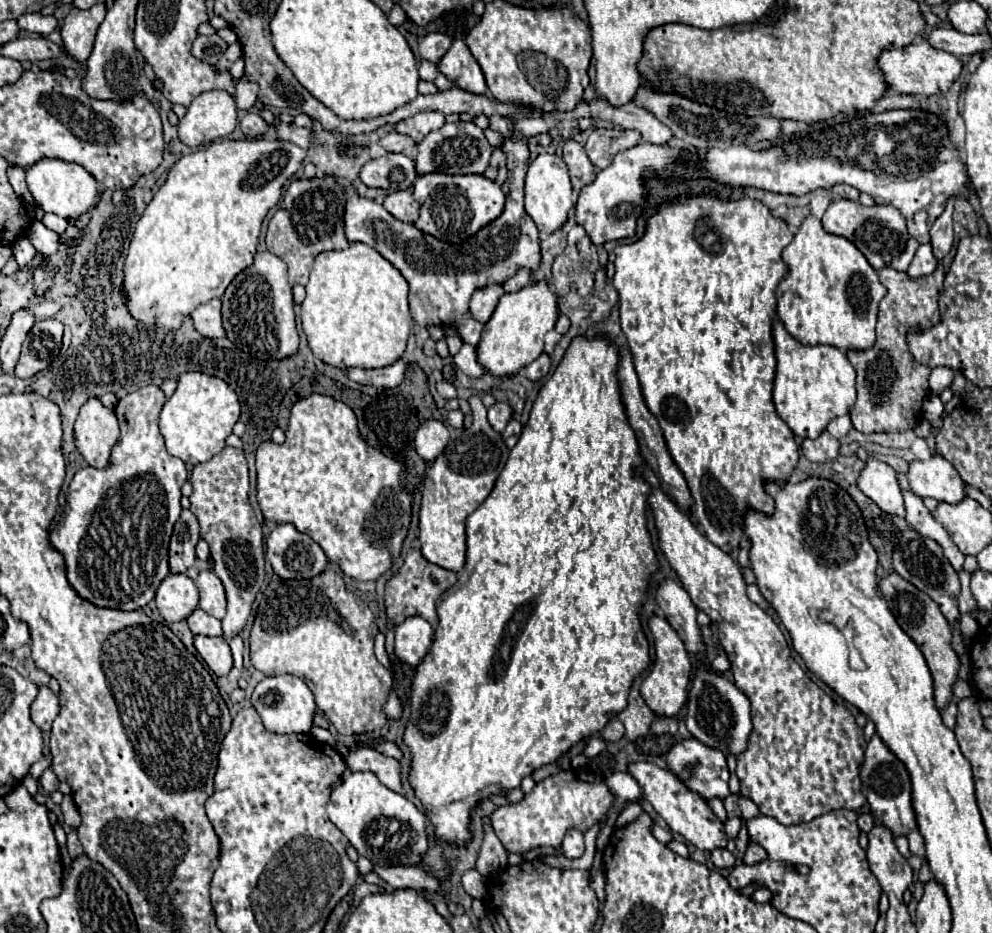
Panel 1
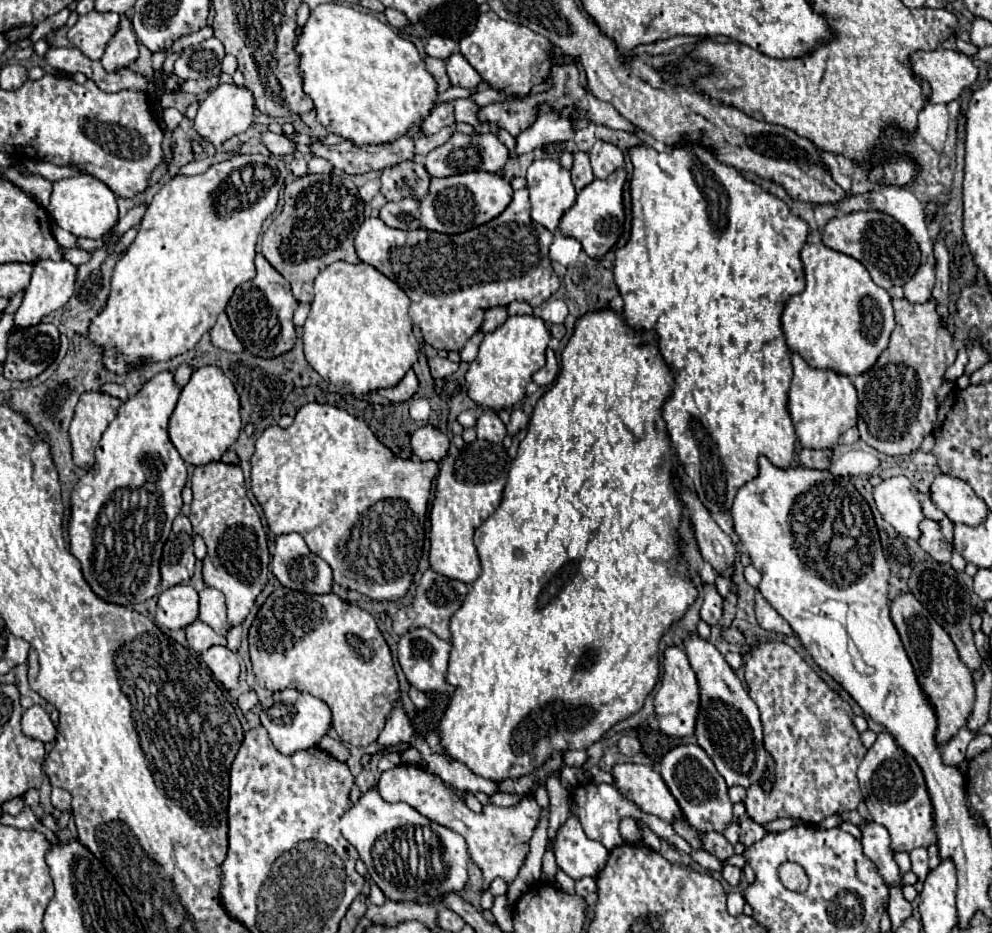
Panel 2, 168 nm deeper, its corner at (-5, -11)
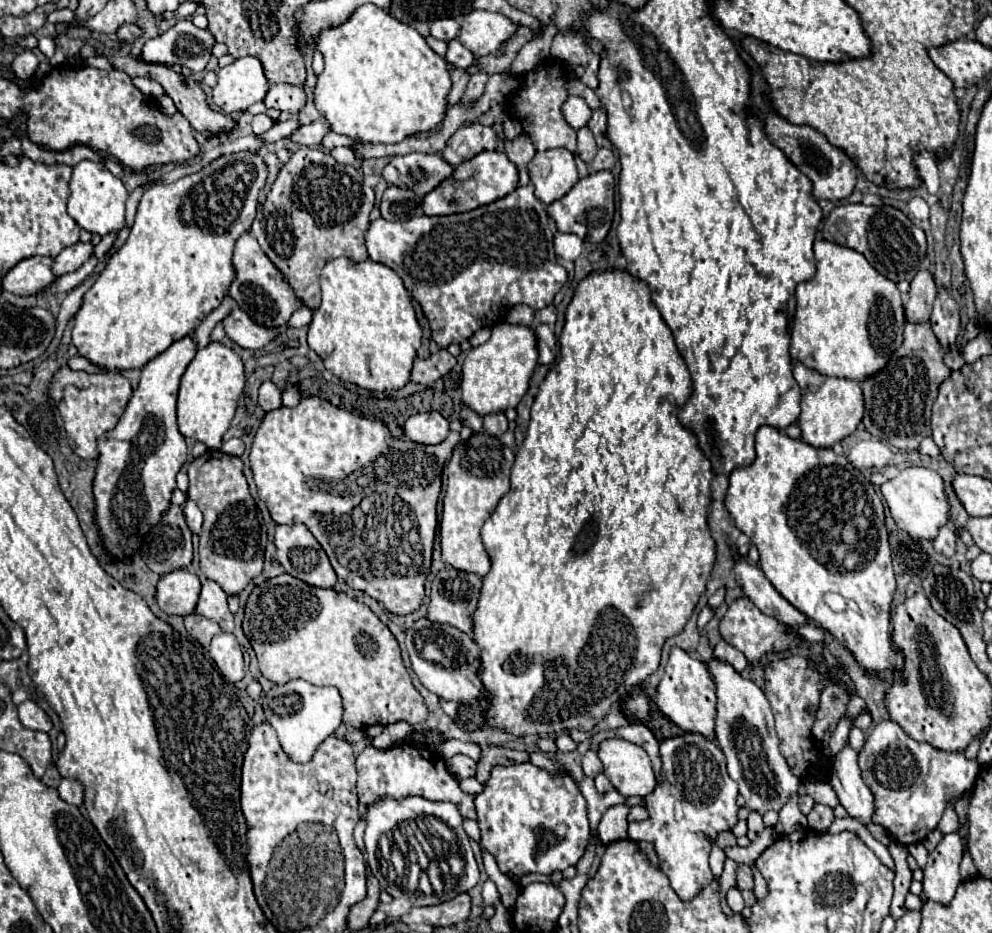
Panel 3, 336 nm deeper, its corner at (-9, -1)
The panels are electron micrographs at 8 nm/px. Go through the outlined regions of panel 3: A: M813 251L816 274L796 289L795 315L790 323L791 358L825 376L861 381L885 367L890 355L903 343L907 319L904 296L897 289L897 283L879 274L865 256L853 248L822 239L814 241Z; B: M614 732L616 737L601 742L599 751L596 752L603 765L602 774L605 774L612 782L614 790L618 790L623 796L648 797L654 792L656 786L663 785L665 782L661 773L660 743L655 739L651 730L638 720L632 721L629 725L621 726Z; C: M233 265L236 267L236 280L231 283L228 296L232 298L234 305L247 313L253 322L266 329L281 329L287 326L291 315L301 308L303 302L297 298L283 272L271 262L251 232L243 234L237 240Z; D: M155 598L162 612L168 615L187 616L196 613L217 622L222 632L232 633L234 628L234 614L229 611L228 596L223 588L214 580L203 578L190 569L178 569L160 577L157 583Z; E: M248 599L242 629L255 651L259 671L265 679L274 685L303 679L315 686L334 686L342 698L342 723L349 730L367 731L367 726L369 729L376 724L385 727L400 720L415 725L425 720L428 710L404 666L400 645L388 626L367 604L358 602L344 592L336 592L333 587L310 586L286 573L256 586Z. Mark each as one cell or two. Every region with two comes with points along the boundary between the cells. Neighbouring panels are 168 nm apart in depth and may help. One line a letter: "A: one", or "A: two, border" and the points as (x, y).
A: one
B: two, border (616, 737), (618, 736), (638, 745), (645, 752), (650, 760), (655, 778), (659, 783)
C: one
D: two, border (200, 581), (199, 595), (194, 608), (195, 612)
E: one

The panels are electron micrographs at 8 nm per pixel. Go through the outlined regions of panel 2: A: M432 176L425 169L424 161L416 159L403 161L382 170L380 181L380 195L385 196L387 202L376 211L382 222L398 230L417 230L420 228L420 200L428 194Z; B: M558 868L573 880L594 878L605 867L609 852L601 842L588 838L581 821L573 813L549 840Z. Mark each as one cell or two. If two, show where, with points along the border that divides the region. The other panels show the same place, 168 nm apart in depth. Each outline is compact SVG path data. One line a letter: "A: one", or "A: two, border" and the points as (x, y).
A: two, border (387, 201), (398, 200), (402, 197), (412, 197), (419, 201)
B: one

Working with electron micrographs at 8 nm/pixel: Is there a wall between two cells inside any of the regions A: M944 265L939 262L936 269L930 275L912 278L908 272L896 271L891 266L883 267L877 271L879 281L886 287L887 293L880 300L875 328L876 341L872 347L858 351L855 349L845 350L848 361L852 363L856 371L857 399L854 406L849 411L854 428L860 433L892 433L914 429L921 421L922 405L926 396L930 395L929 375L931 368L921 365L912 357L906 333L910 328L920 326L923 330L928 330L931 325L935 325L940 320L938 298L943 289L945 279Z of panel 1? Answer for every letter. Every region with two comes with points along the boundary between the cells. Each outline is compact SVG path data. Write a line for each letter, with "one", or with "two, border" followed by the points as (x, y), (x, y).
A: one

